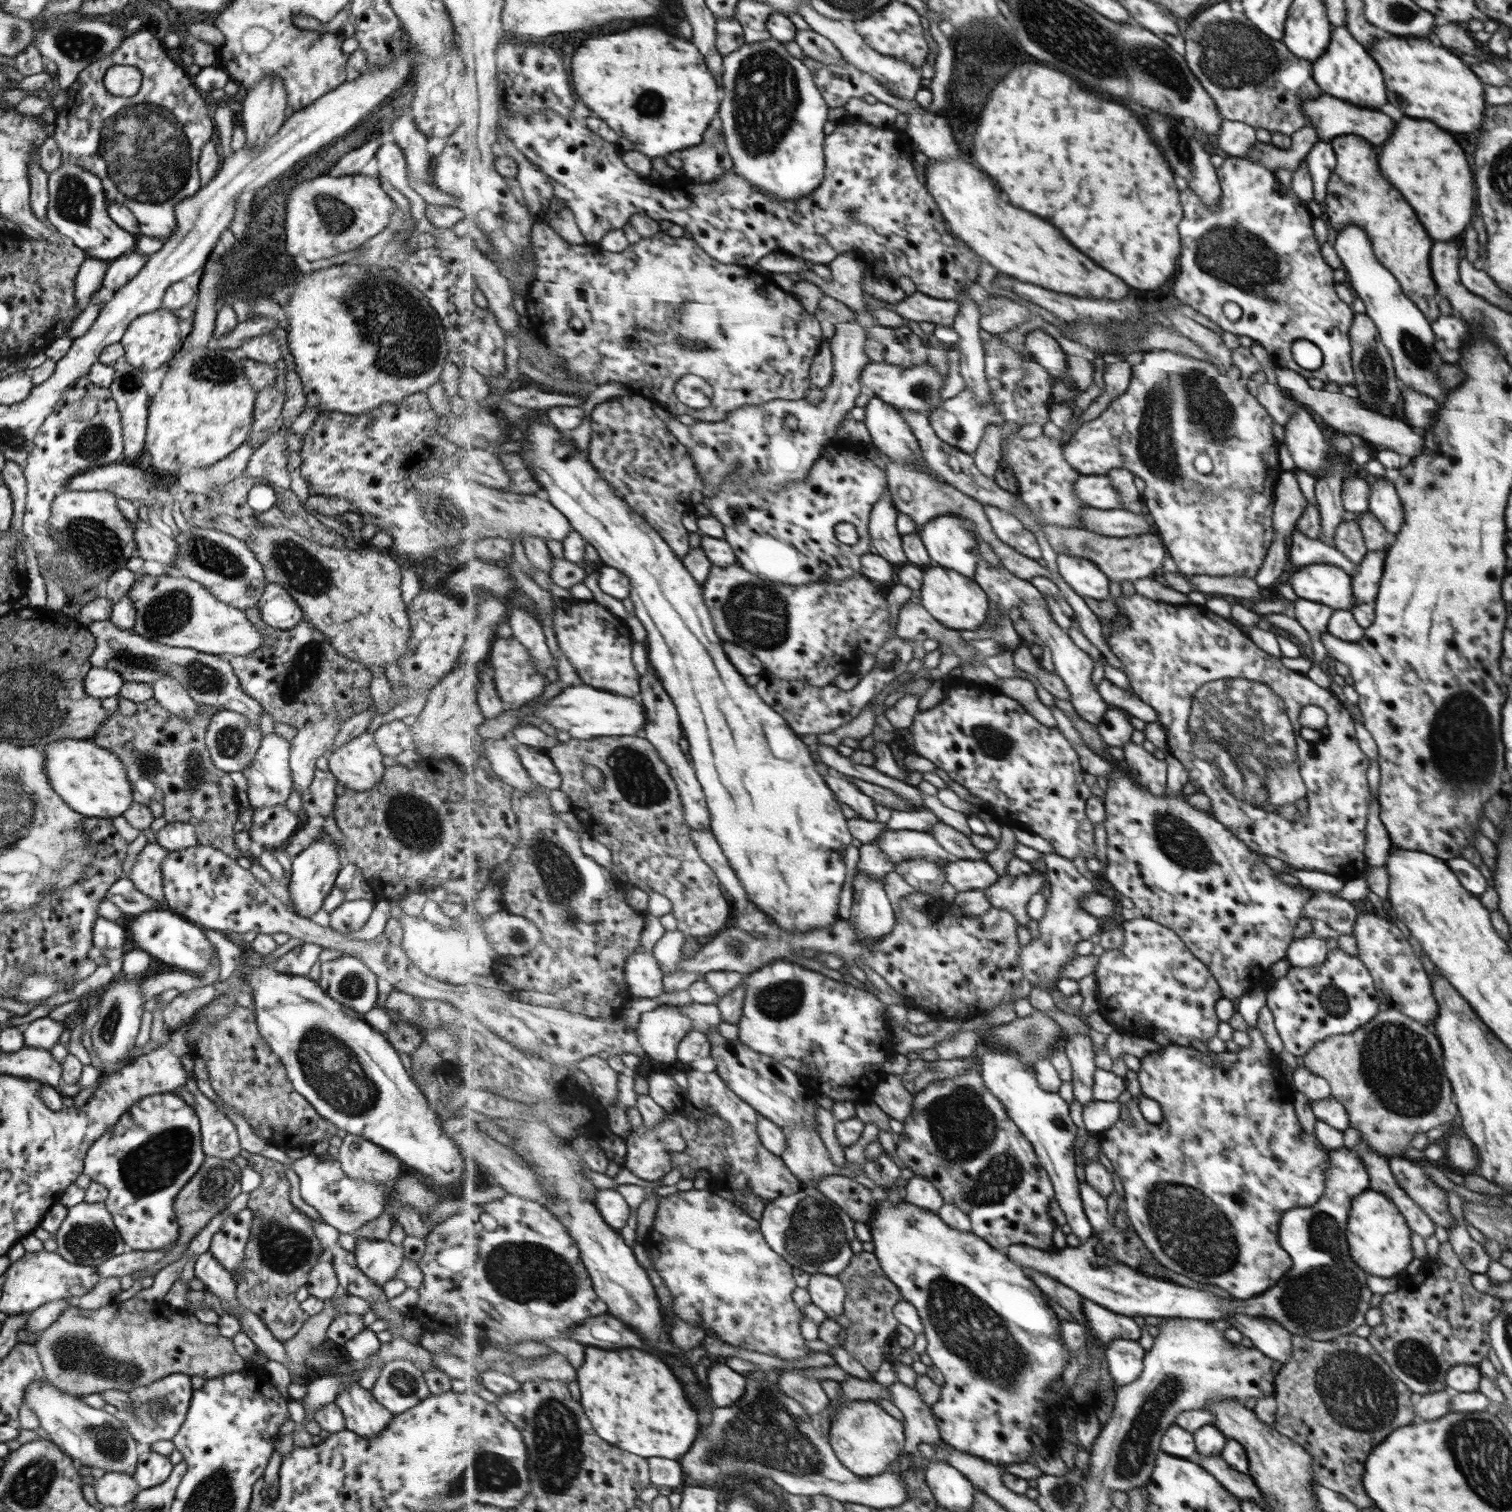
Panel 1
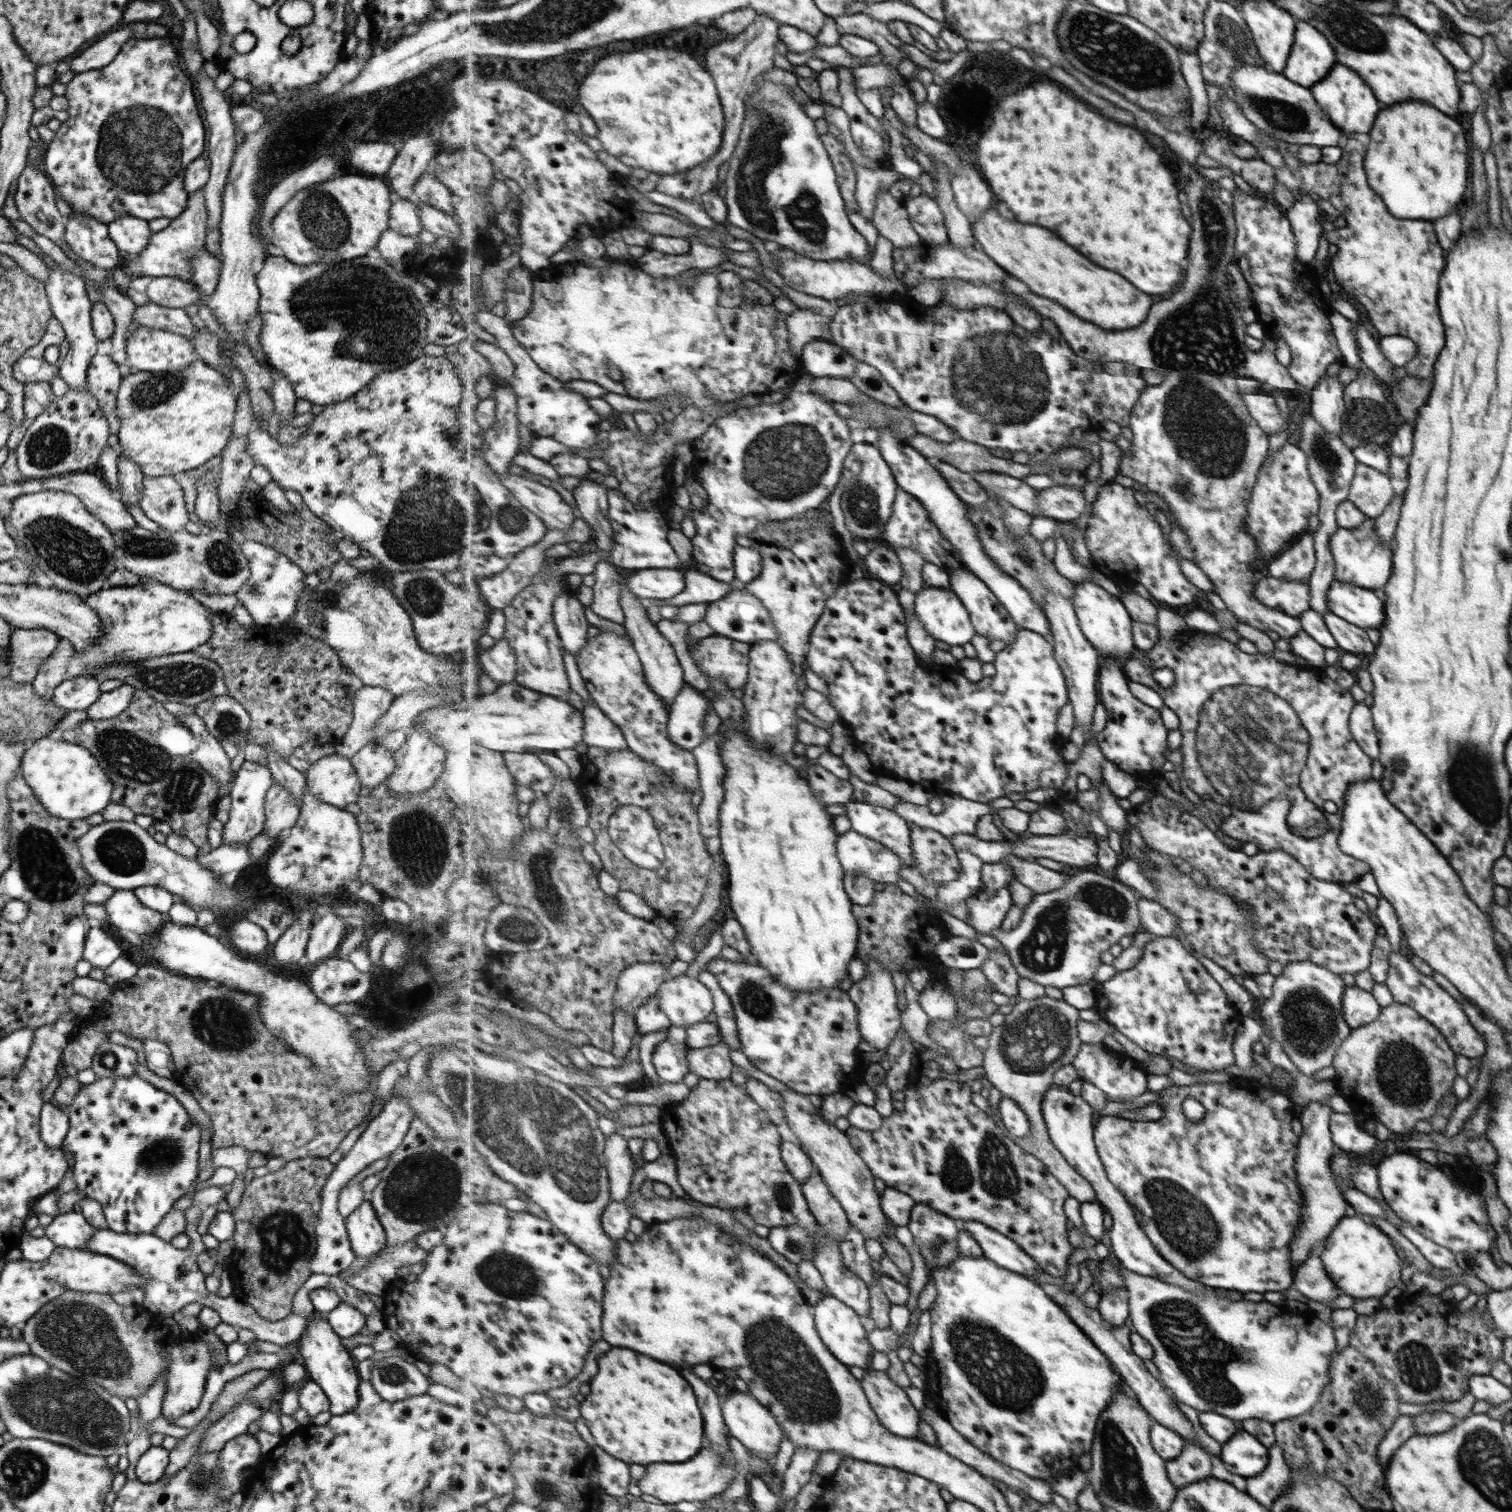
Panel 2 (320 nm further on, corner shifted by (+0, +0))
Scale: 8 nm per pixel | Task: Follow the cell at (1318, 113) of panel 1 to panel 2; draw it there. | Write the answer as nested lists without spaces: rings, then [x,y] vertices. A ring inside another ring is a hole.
[[[1244,64],[1233,70],[1231,79],[1234,101],[1242,115],[1270,137],[1289,144],[1322,147],[1335,146],[1337,138],[1344,134],[1316,103],[1310,89],[1295,84],[1283,73],[1273,72],[1266,66]]]

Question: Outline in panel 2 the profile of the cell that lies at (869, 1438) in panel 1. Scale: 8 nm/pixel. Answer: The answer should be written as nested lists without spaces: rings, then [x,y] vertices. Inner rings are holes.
[[[873,1368],[866,1371],[861,1381],[885,1428],[895,1436],[918,1439],[923,1420],[901,1385],[887,1376],[886,1371]]]

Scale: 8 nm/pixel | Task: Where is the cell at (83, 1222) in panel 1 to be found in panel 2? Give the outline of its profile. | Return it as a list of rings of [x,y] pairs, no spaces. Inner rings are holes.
[[[66,1212],[52,1218],[51,1222],[42,1228],[45,1237],[56,1247],[71,1250],[86,1250],[91,1234],[95,1229],[87,1224],[80,1212]]]

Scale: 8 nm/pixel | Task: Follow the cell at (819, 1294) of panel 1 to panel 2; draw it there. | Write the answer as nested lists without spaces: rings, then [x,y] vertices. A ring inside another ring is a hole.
[[[825,1294],[823,1300],[819,1301],[814,1308],[817,1330],[824,1343],[832,1349],[833,1354],[848,1366],[858,1366],[865,1371],[871,1368],[876,1351],[875,1347],[869,1344],[868,1332],[863,1328],[861,1315],[831,1294]]]

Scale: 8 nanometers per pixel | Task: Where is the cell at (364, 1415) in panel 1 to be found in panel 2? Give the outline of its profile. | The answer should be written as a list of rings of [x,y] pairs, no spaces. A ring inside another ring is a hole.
[[[315,1315],[301,1333],[297,1342],[297,1360],[305,1367],[307,1379],[313,1381],[328,1398],[328,1411],[333,1416],[351,1412],[358,1399],[358,1384],[363,1369],[348,1353],[329,1323],[319,1315]]]

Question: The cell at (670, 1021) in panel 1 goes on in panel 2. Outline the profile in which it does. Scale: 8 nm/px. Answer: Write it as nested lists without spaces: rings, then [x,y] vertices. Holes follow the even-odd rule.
[[[668,1039],[655,1047],[652,1062],[660,1080],[673,1084],[683,1082],[683,1078],[690,1072],[689,1050],[687,1043],[673,1044]]]

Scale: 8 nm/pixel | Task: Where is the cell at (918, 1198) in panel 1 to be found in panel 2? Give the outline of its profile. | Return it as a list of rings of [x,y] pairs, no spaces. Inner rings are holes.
[[[917,1203],[911,1212],[908,1229],[926,1264],[948,1266],[962,1256],[959,1222],[931,1206]]]

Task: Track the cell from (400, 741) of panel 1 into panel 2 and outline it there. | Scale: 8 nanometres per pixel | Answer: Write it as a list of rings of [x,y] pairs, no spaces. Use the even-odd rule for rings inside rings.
[[[380,742],[363,746],[350,760],[357,780],[363,788],[379,786],[395,766],[393,754],[381,746]]]

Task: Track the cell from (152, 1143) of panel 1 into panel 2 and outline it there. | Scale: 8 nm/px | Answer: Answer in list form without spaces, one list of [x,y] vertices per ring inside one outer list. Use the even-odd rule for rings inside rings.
[[[136,1074],[127,1077],[96,1078],[91,1084],[81,1086],[73,1097],[71,1104],[63,1108],[68,1116],[68,1129],[59,1148],[62,1153],[69,1152],[73,1157],[71,1164],[71,1174],[79,1192],[85,1194],[85,1198],[97,1202],[102,1209],[102,1214],[106,1222],[106,1229],[117,1234],[141,1235],[151,1234],[153,1228],[163,1220],[163,1216],[169,1212],[173,1203],[183,1196],[187,1189],[196,1180],[198,1167],[198,1142],[200,1128],[191,1120],[187,1112],[173,1096],[163,1090],[155,1088],[150,1083],[139,1078]]]

